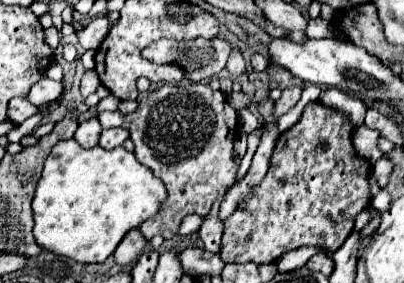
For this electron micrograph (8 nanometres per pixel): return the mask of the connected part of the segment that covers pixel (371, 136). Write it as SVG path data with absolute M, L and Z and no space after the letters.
M365 125L357 127L355 133L353 133L355 153L357 153L359 157L363 157L369 165L375 165L375 163L383 157L383 153L381 153L379 147L377 147L377 139L379 139L379 133L367 129Z

